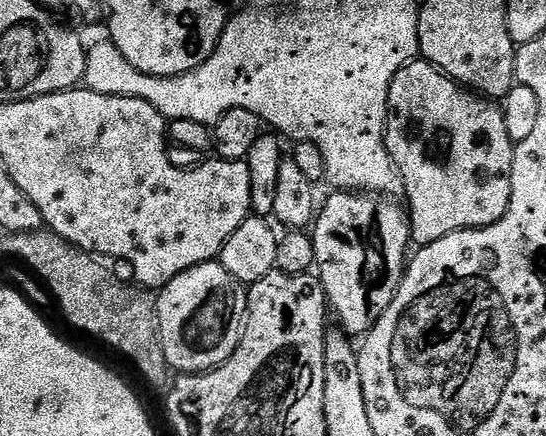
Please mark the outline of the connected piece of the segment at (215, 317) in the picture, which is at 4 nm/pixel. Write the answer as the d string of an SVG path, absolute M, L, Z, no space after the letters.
M221 262L201 263L192 269L188 269L184 273L180 273L172 281L168 281L166 287L161 288L157 292L156 302L158 304L158 340L162 343L164 349L164 357L171 368L178 373L197 373L200 371L210 371L214 367L218 367L221 363L226 362L228 357L232 357L232 353L238 348L238 342L242 336L242 326L246 323L246 293L247 288L240 282L236 281L236 277L232 277L232 273L228 273L228 269L224 269Z

